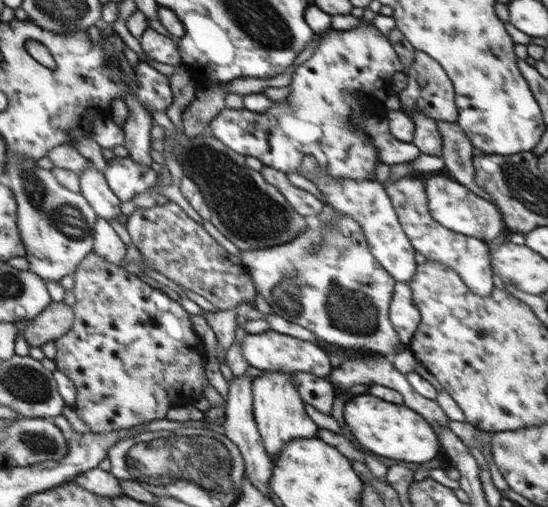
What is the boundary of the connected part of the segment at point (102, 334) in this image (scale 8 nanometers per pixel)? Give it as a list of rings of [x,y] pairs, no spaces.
[[[91,251],[76,268],[73,273],[74,288],[73,292],[76,302],[73,305],[74,325],[62,337],[55,340],[57,345],[57,354],[54,359],[57,369],[66,374],[76,386],[76,402],[72,406],[74,411],[79,415],[80,419],[96,433],[106,433],[108,431],[118,431],[122,429],[131,429],[134,426],[149,423],[154,419],[165,419],[165,414],[172,408],[172,405],[180,399],[190,400],[195,393],[203,393],[204,384],[209,383],[208,376],[205,372],[204,356],[200,354],[198,349],[199,336],[194,331],[191,314],[189,314],[178,302],[168,297],[161,289],[153,288],[148,283],[140,280],[134,274],[128,272],[123,266],[106,261],[100,257],[95,251]]]

